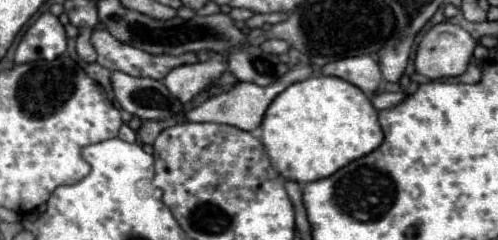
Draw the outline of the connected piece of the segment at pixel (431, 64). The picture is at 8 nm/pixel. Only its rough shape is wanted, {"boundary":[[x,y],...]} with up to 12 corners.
{"boundary":[[443,21],[421,39],[417,73],[465,73],[477,41]]}

